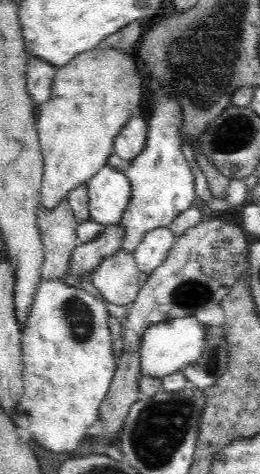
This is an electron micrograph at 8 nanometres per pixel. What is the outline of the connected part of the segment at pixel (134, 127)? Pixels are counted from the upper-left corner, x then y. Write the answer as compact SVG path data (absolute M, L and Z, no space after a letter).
M139 115L132 116L114 139L113 151L126 161L140 155L148 137L148 124Z

